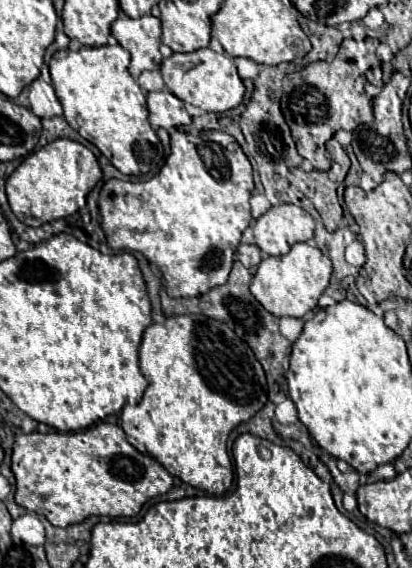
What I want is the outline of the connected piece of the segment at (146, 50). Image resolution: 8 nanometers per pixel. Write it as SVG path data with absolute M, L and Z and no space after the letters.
M120 16L112 24L112 36L118 40L122 48L128 48L130 60L130 74L138 78L144 70L158 70L162 56L160 56L160 20L154 16L142 16L138 20Z

